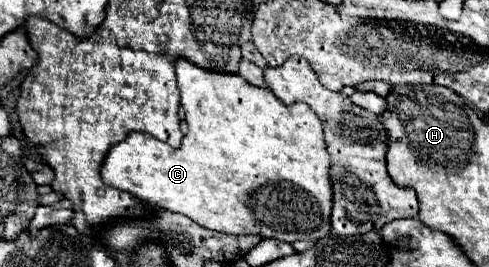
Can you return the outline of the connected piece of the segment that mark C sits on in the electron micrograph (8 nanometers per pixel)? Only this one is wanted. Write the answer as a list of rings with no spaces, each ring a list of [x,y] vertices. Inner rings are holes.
[[[178,59],[174,65],[182,97],[180,105],[190,129],[182,145],[172,149],[152,135],[130,133],[106,155],[102,165],[104,183],[128,191],[154,207],[182,213],[198,225],[220,233],[260,235],[286,243],[318,241],[326,237],[330,233],[332,183],[330,155],[318,115],[306,103],[284,105],[270,89],[254,87],[240,75],[212,73],[184,59]]]

